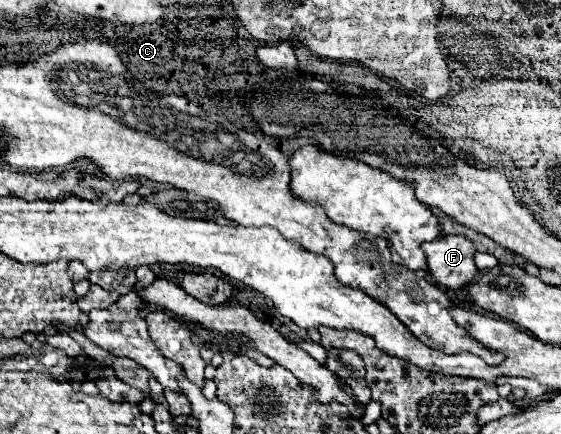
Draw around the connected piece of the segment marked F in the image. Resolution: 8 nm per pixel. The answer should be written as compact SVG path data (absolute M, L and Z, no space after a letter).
M444 235L430 243L422 243L420 247L426 255L428 273L438 287L462 289L474 279L476 249L466 237Z

